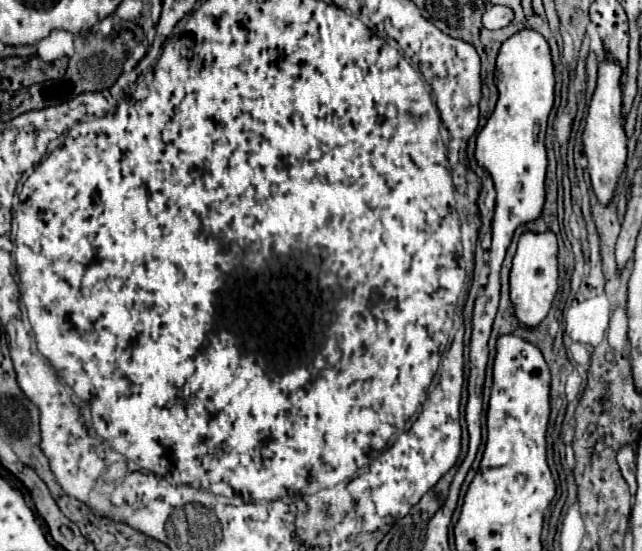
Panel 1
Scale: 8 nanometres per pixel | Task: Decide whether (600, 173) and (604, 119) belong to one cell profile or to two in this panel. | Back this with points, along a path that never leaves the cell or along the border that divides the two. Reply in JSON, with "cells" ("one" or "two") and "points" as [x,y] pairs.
{"cells":"one","points":[[592,144]]}

